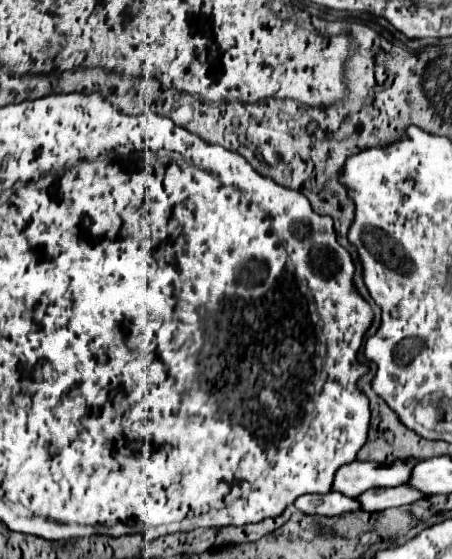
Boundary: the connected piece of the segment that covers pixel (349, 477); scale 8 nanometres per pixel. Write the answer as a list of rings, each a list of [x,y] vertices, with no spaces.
[[[354,460],[354,462],[344,464],[344,466],[338,468],[338,472],[334,476],[332,490],[342,492],[344,496],[356,498],[360,492],[366,492],[370,488],[400,486],[408,480],[416,462],[418,460],[408,460],[408,462],[384,466],[384,464]]]

